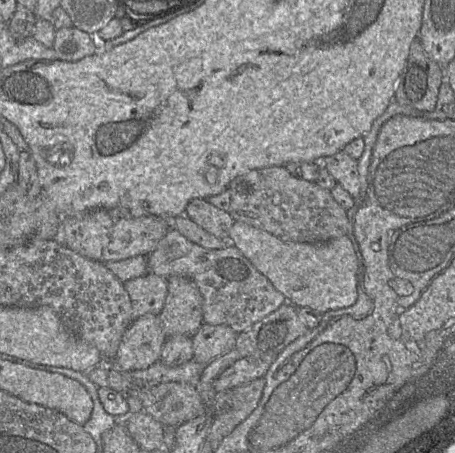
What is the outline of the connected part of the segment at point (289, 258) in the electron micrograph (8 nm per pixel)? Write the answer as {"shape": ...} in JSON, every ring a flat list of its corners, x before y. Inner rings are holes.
{"shape":[[234,221,228,243,240,252,281,292,287,301,296,307,309,307,320,313,352,306,358,298,357,271,358,260,352,241,347,235,323,243,302,243,283,241,262,229,241,221]]}

